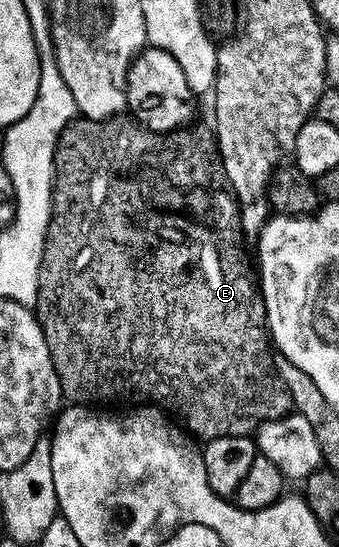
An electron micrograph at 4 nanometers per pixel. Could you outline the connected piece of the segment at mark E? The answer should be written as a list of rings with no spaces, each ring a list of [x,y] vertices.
[[[83,116],[77,117],[69,122],[68,127],[60,134],[60,139],[54,152],[52,161],[52,215],[50,224],[46,232],[44,241],[44,251],[40,261],[40,275],[38,276],[38,296],[34,313],[40,322],[40,327],[46,340],[46,348],[50,352],[50,360],[54,364],[54,372],[58,372],[60,377],[60,392],[65,399],[71,400],[76,404],[112,404],[108,402],[149,402],[149,407],[159,408],[165,415],[171,416],[189,435],[195,436],[200,440],[217,438],[218,436],[238,436],[246,434],[255,435],[260,427],[265,426],[267,422],[273,422],[279,418],[286,417],[287,414],[293,413],[292,397],[282,384],[282,380],[276,371],[273,351],[270,349],[269,331],[265,321],[264,301],[257,283],[254,281],[254,274],[248,271],[248,258],[244,255],[244,245],[246,239],[243,230],[240,229],[240,206],[236,202],[236,197],[232,195],[232,187],[228,184],[226,168],[222,164],[220,150],[216,147],[216,139],[213,131],[192,130],[193,128],[181,128],[173,130],[171,134],[159,134],[150,128],[146,128],[141,122],[136,121],[131,116],[117,116],[114,118],[103,118],[102,120],[90,120]]]

